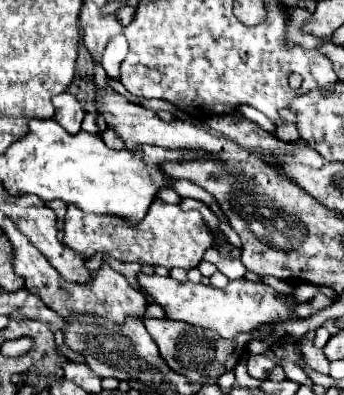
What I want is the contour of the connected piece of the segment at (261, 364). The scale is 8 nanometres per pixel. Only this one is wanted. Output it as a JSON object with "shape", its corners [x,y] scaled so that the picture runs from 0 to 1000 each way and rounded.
{"shape":[[[730,899],[718,909],[718,939],[741,959],[782,959],[788,939],[799,934],[799,924],[805,919],[776,899]]]}

